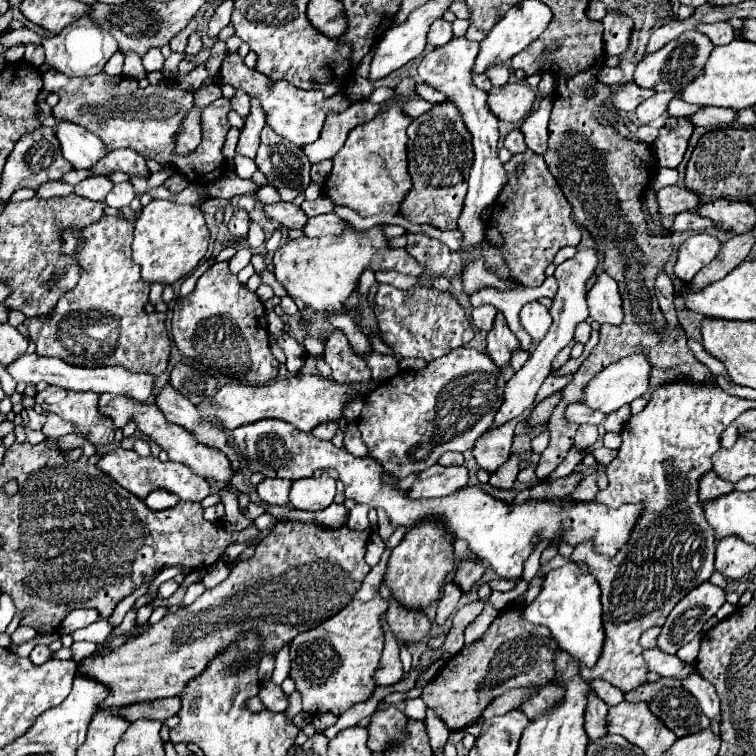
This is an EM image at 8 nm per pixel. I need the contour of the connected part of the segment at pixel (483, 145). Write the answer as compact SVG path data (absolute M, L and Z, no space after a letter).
M460 36L460 38L452 38L444 46L434 48L428 54L424 54L424 58L418 66L420 78L428 86L432 86L434 90L442 92L448 102L456 104L456 108L460 110L460 114L464 118L464 124L466 124L468 132L472 134L474 164L470 168L468 194L466 194L466 200L464 200L464 210L458 218L458 228L464 232L462 248L466 248L470 244L484 242L484 220L480 218L480 212L486 206L496 202L502 186L506 184L506 172L504 172L504 166L502 166L502 162L498 158L498 150L496 150L498 118L488 108L488 92L476 88L474 82L472 82L472 66L474 66L476 54L478 54L478 42L470 42L466 36Z

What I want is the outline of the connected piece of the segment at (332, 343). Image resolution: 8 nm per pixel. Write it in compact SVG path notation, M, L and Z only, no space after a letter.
M340 330L333 332L324 344L324 359L332 369L336 382L354 384L372 381L370 368L352 352L346 336Z

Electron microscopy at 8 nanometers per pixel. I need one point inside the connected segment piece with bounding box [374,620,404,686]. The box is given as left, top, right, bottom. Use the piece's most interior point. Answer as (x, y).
(390, 670)

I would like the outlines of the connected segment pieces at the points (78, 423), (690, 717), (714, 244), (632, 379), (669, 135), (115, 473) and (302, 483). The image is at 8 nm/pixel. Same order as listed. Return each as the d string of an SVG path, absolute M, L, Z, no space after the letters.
M48 386L44 392L36 394L36 402L46 412L54 412L62 420L72 422L78 434L96 448L114 440L116 426L100 414L96 392L72 392L58 386Z
M684 688L660 690L650 708L680 738L710 728L710 720L700 714L696 698Z
M706 232L692 234L690 238L686 238L678 246L678 258L676 258L676 266L674 266L676 276L684 282L690 282L702 266L706 266L708 262L712 262L718 256L720 246L722 246L722 242L716 236L706 234Z
M632 354L622 358L620 362L614 362L612 366L606 368L606 374L598 374L592 378L592 382L588 382L588 386L584 388L584 398L582 402L598 412L610 414L614 410L618 410L622 404L630 404L632 400L640 398L646 390L648 390L648 378L650 378L650 362L648 358L644 358L644 354Z
M686 116L676 118L676 126L668 128L662 126L658 138L652 144L654 156L658 166L668 166L668 168L676 168L682 162L682 156L686 152L688 146L688 138L692 134L692 124L688 122Z
M114 448L112 452L104 454L104 456L98 460L96 468L98 468L100 472L108 474L110 478L114 478L114 482L118 482L118 486L126 488L128 492L132 492L132 494L134 494L136 498L140 498L140 500L146 498L152 490L158 490L158 488L168 490L168 492L180 496L182 500L190 500L190 502L200 502L200 500L204 500L204 498L210 494L208 482L206 482L204 478L194 476L188 466L184 466L184 464L180 464L180 462L170 462L170 460L160 462L160 460L158 460L156 456L152 456L152 454L146 456L146 458L142 458L142 456L138 456L134 450Z
M322 474L320 478L304 478L292 482L288 504L292 504L298 510L324 510L328 504L332 504L336 494L336 482L334 478Z

